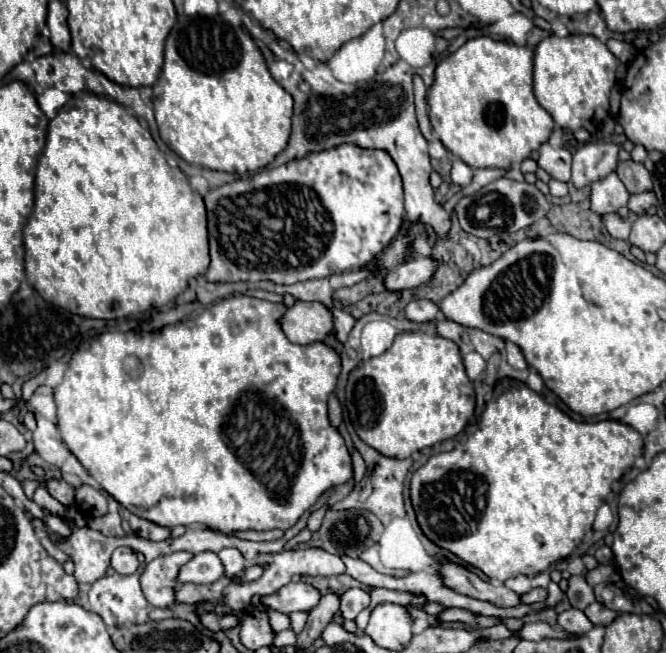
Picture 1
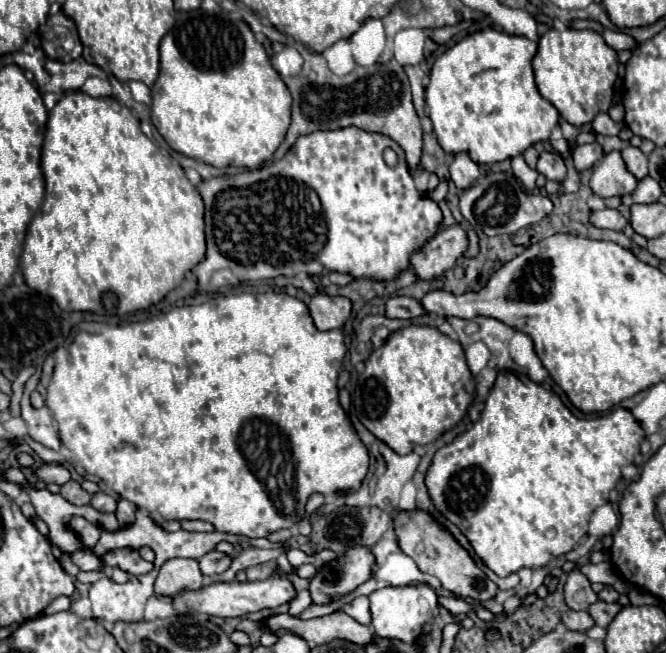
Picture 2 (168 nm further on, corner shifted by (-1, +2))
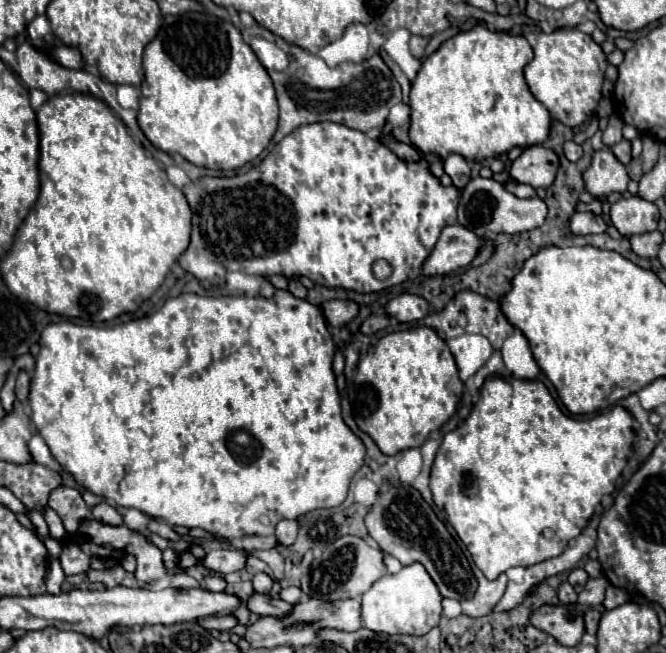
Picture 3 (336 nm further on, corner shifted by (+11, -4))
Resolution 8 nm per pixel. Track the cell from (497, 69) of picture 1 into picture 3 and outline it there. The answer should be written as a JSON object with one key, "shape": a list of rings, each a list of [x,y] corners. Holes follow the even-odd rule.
{"shape":[[[476,25],[474,29],[470,31],[464,31],[464,33],[458,33],[454,37],[450,37],[448,41],[444,41],[420,67],[418,71],[418,77],[416,81],[412,83],[414,91],[410,91],[410,105],[412,105],[412,97],[414,97],[414,107],[412,107],[412,113],[410,113],[410,129],[408,129],[408,135],[410,135],[410,141],[412,145],[422,153],[422,155],[430,155],[430,157],[448,157],[450,153],[458,153],[466,159],[488,159],[488,157],[494,157],[494,155],[502,155],[502,153],[508,153],[512,147],[528,147],[528,145],[540,145],[548,139],[550,135],[550,123],[552,123],[552,117],[550,117],[550,111],[530,93],[528,85],[526,85],[526,79],[524,79],[524,67],[532,61],[532,47],[528,45],[528,41],[522,37],[522,35],[512,35],[512,33],[506,33],[506,31],[488,31],[483,25]]]}

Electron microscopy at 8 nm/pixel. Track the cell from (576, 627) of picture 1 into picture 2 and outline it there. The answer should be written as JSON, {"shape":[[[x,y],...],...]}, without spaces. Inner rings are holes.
{"shape":[[[568,611],[562,615],[562,621],[572,631],[588,631],[594,625],[594,619],[588,615],[588,611]]]}

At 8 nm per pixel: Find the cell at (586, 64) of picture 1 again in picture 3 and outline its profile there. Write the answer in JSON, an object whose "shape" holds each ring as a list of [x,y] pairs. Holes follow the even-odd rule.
{"shape":[[[566,27],[552,33],[538,33],[534,45],[534,59],[524,67],[526,83],[532,95],[550,111],[550,115],[568,127],[582,125],[596,111],[602,97],[604,71],[608,67],[606,53],[586,33]],[[600,53],[602,53],[602,75],[600,75]]]}

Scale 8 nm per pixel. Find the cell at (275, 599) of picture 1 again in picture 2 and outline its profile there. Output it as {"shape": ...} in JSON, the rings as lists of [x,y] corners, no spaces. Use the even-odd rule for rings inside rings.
{"shape":[[[268,577],[264,581],[246,581],[246,583],[216,583],[216,585],[206,585],[198,591],[186,591],[182,595],[174,597],[174,607],[178,611],[200,611],[206,615],[216,615],[216,617],[242,617],[246,613],[254,613],[260,609],[276,609],[284,603],[290,603],[296,599],[298,591],[294,583],[288,577]]]}

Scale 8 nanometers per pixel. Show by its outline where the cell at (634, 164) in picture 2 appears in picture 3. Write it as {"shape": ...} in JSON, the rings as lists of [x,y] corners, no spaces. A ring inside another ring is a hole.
{"shape":[[[622,139],[620,143],[616,143],[616,145],[612,147],[612,153],[614,153],[624,165],[628,165],[628,163],[630,163],[630,141],[628,141],[628,139]]]}

